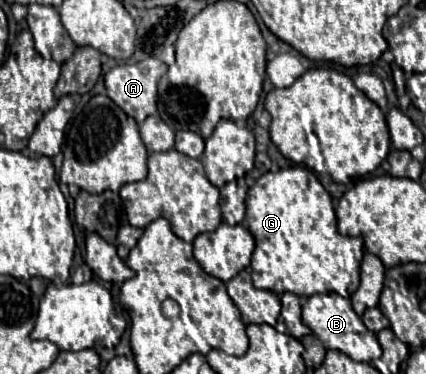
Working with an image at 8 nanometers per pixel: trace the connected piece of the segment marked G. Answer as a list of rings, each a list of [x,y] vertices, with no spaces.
[[[290,166],[262,174],[246,196],[246,226],[256,242],[250,263],[256,288],[276,294],[286,290],[300,298],[320,292],[338,292],[350,298],[358,290],[363,238],[338,232],[332,196],[312,170]]]

